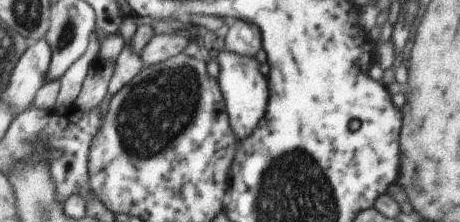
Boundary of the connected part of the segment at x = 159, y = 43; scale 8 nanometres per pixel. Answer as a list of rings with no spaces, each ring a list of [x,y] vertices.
[[[179,32],[174,34],[155,34],[149,43],[142,49],[139,57],[145,66],[152,66],[166,59],[181,53],[187,47],[189,35],[181,35]]]

